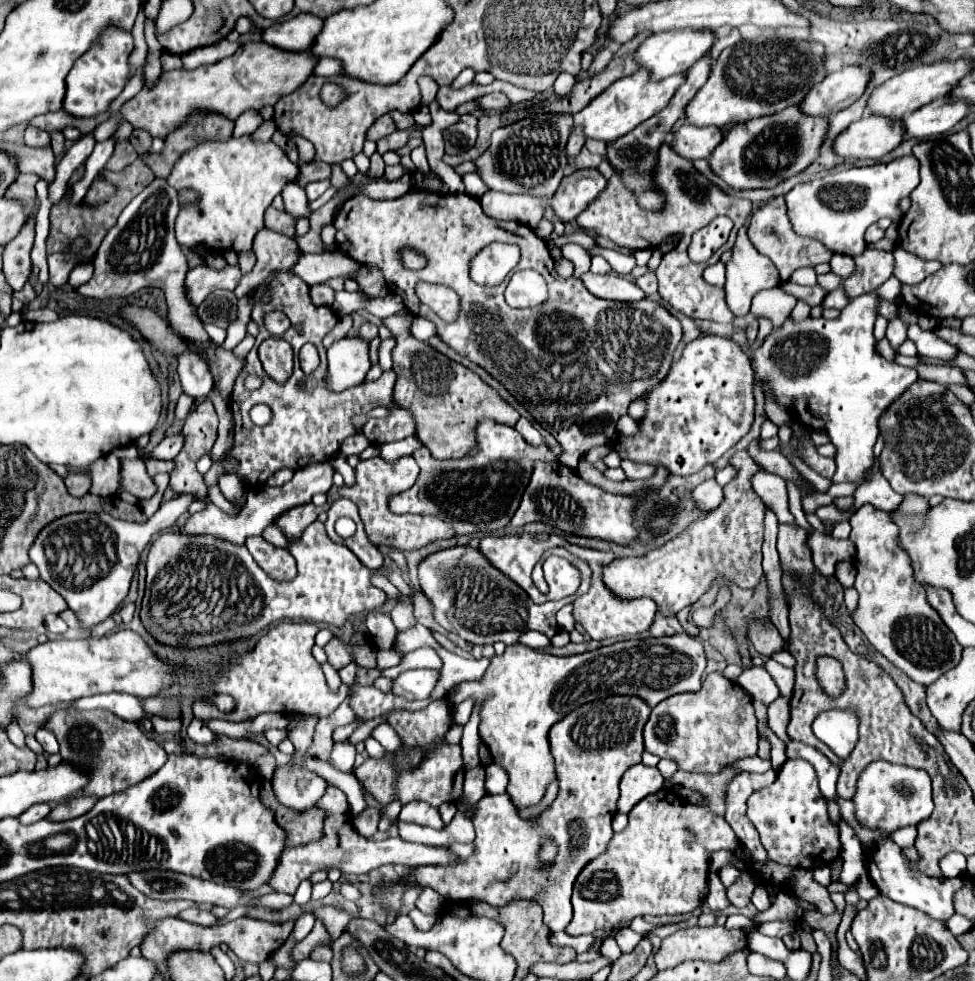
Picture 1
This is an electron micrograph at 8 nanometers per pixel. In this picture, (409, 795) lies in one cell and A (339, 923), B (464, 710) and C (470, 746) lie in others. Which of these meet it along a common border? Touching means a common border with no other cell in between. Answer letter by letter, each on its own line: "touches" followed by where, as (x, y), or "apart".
A: apart
B: touches (451, 714)
C: touches (462, 757)

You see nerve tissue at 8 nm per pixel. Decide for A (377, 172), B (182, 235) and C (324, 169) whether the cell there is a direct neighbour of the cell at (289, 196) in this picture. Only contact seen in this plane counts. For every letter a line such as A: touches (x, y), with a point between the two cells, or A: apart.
A: apart
B: touches (285, 184)
C: touches (298, 183)

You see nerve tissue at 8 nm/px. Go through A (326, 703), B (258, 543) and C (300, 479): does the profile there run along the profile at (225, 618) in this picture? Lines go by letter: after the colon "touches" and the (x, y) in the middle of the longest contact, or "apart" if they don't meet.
A: touches (288, 620)
B: touches (261, 567)
C: touches (212, 536)

